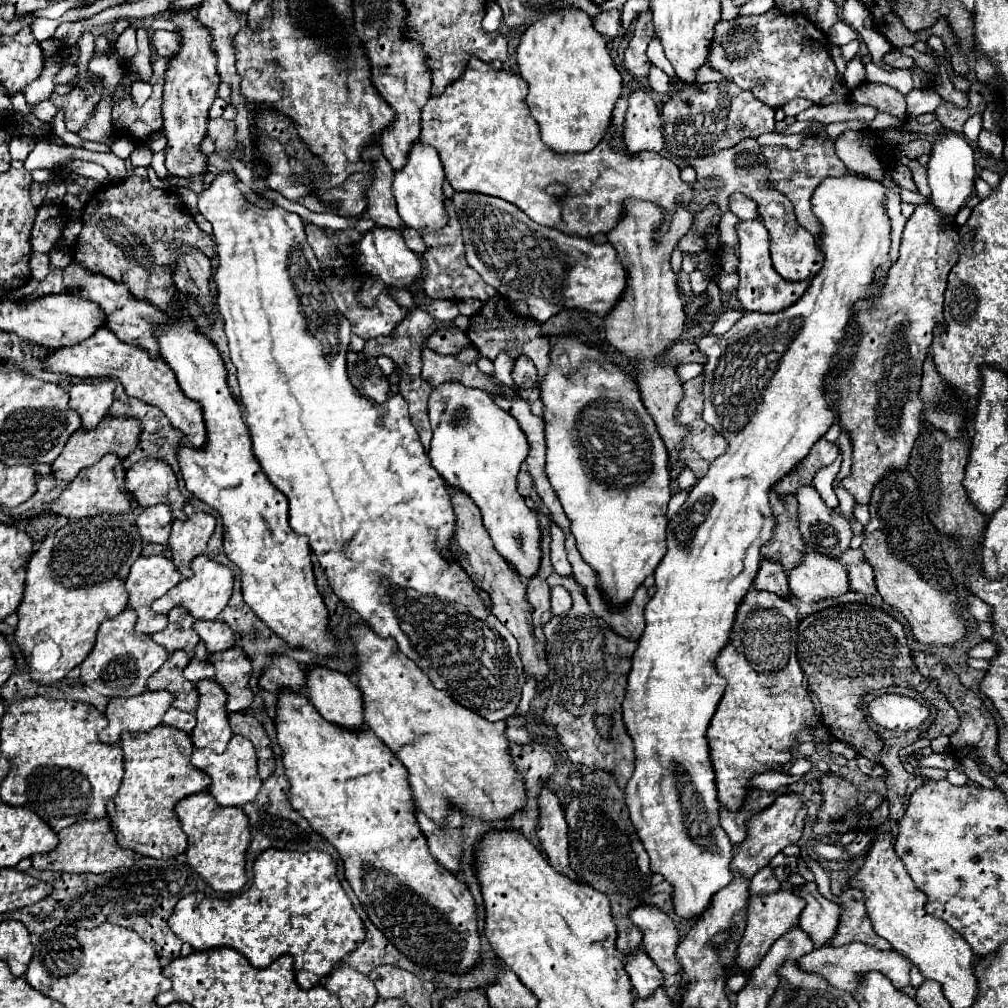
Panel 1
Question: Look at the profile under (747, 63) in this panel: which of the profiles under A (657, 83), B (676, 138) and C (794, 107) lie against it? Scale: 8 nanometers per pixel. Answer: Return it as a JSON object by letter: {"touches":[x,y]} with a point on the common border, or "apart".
{"A":"apart","B":{"touches":[751,93]},"C":{"touches":[799,97]}}

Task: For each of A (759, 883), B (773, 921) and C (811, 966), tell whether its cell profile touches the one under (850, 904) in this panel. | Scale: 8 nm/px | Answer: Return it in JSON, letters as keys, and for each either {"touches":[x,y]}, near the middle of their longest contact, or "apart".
{"A":"apart","B":"apart","C":{"touches":[860,942]}}

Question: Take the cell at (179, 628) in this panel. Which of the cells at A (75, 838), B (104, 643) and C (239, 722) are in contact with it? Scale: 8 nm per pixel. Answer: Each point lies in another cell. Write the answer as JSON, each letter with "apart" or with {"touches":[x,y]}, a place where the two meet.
{"A":"apart","B":{"touches":[159,644]},"C":"apart"}

